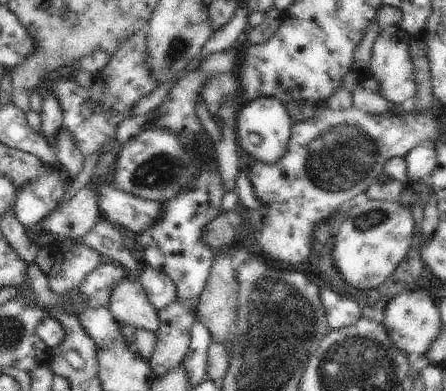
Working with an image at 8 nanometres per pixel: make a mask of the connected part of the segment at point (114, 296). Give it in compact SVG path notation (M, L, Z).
M128 276L121 278L112 288L108 304L113 319L121 326L133 326L156 333L158 311L148 300L139 280Z

